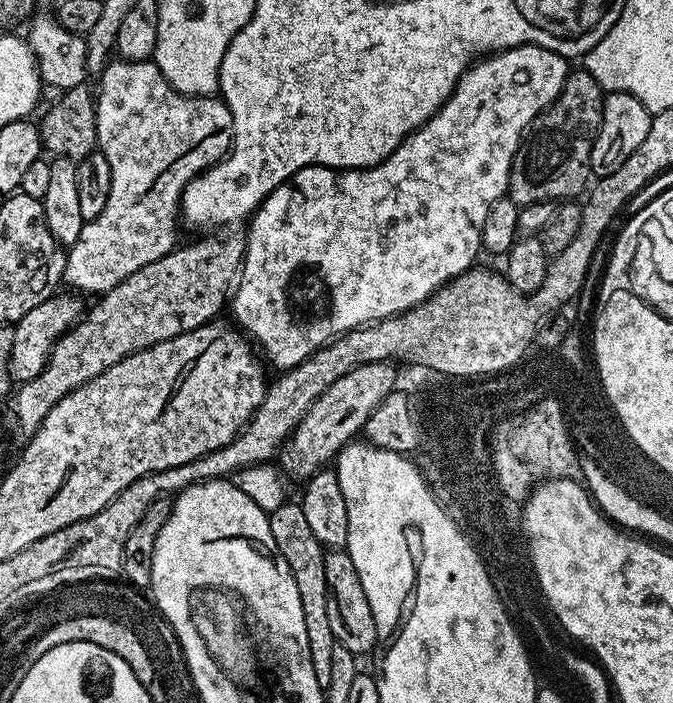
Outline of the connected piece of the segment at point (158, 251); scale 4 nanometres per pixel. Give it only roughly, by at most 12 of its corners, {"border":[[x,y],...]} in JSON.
{"border":[[152,60],[98,78],[110,198],[63,283],[103,294],[177,247],[232,111]]}

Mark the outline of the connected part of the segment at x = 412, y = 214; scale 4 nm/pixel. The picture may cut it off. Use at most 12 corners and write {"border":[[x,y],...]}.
{"border":[[477,59],[373,168],[250,217],[231,319],[276,370],[473,267],[570,71]]}

